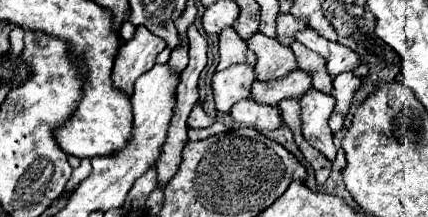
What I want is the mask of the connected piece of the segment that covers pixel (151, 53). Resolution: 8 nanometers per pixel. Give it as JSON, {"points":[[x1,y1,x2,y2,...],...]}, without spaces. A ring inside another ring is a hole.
{"points":[[137,27,131,41,123,43,113,67,113,85,127,95,133,93,133,83,139,75,155,65,157,55,165,49,159,35,151,35,147,27]]}

